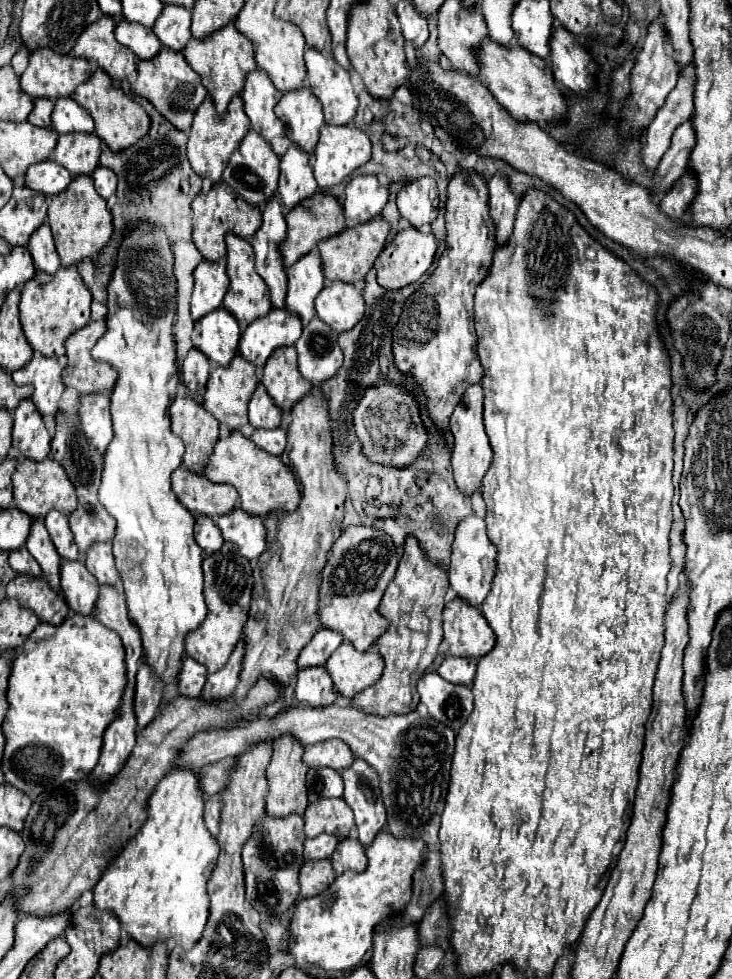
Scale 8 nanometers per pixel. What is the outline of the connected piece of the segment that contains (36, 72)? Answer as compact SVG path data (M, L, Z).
M38 48L30 54L30 64L28 64L26 72L20 76L20 86L32 98L56 100L56 98L72 96L76 86L84 84L90 76L92 76L92 72L90 72L88 60L74 58L74 56L68 56L68 54L56 54L48 48Z

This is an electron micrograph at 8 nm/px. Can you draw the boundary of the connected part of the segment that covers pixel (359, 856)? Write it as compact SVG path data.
M342 838L336 844L336 850L332 852L330 860L332 860L332 868L336 874L342 874L346 870L362 872L368 866L364 846L354 838Z

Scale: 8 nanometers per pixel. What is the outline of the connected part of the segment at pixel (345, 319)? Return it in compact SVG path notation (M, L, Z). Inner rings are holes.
M328 282L316 296L316 314L336 332L354 328L364 316L364 298L358 288L342 282Z

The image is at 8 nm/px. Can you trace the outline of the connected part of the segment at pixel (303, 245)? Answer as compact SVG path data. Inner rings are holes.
M318 192L312 198L298 204L294 210L290 210L286 214L286 222L288 222L288 240L284 240L280 246L284 266L294 264L298 258L308 254L310 250L314 250L320 240L336 236L338 232L342 232L346 228L346 220L342 220L342 204L336 196L332 196L328 192Z

